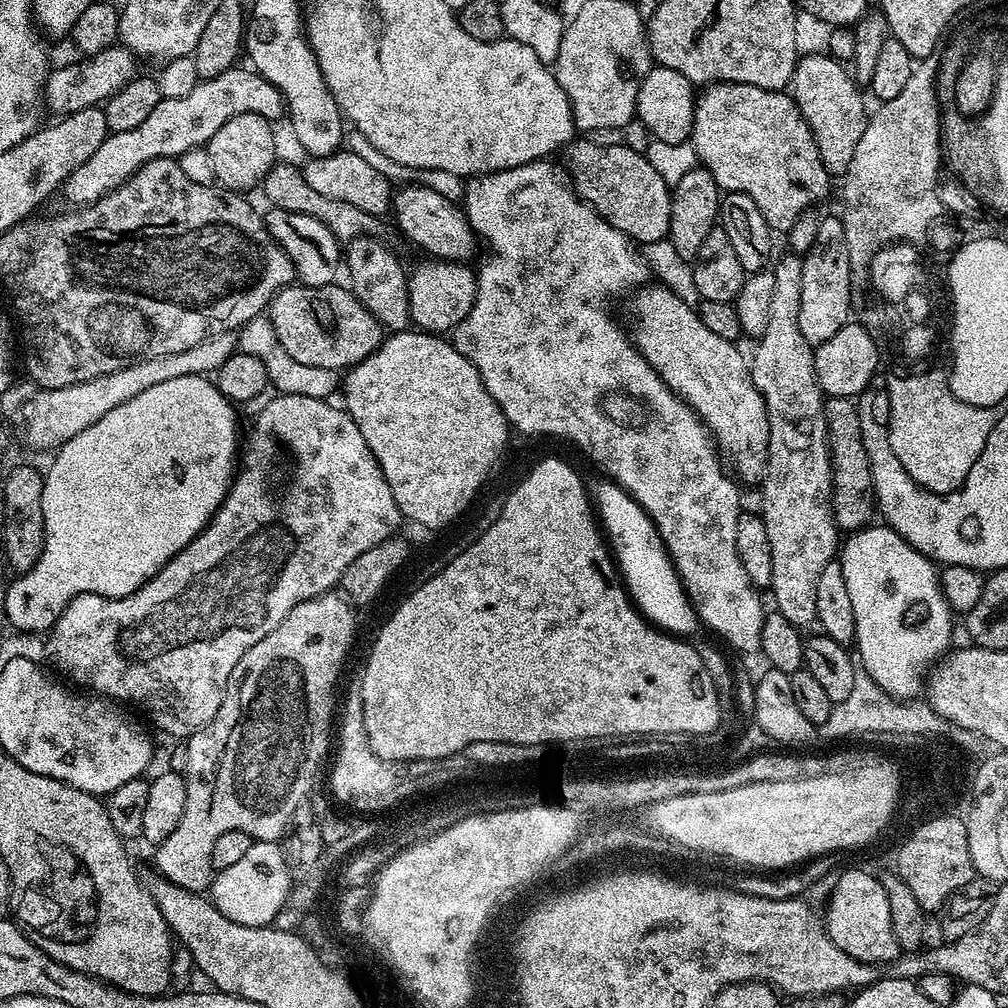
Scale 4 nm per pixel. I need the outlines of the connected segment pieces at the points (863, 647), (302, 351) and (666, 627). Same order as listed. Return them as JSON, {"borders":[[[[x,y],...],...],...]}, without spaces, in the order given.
{"borders":[[[[872,527],[851,533],[838,552],[842,578],[846,578],[854,606],[854,648],[862,668],[864,663],[863,671],[884,692],[900,702],[915,701],[921,695],[926,673],[949,651],[954,613],[940,589],[940,572],[930,557],[910,546],[893,528]]],[[[296,282],[277,292],[266,309],[272,320],[274,333],[286,350],[297,362],[308,366],[347,370],[362,362],[386,339],[386,330],[362,306],[362,302],[352,293],[351,287],[339,288],[333,282],[317,288],[306,288]]],[[[612,480],[605,481],[597,486],[596,492],[594,488],[594,504],[599,523],[605,532],[624,585],[628,589],[629,597],[636,604],[637,609],[653,625],[663,631],[676,636],[687,636],[686,634],[699,630],[699,616],[684,591],[684,586],[672,564],[672,560],[668,556],[668,550],[662,542],[655,524],[652,523],[644,508],[619,484]]]]}

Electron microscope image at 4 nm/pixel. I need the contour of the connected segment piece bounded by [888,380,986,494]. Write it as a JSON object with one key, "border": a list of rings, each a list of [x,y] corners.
{"border":[[[892,384],[892,392],[888,395],[888,437],[894,450],[894,458],[902,462],[906,474],[916,484],[930,492],[955,492],[964,485],[964,479],[970,474],[968,464],[982,454],[986,446],[984,436],[954,436],[948,424],[940,424],[934,416],[930,416],[924,408],[914,408],[910,397],[914,395],[914,384]]]}

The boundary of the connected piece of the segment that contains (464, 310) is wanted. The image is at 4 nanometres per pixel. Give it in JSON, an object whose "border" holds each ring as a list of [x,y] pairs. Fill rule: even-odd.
{"border":[[[424,258],[424,261],[413,272],[410,272],[410,275],[407,277],[408,309],[412,315],[412,324],[419,331],[433,334],[448,334],[468,317],[476,301],[476,272],[473,269],[468,269],[468,267],[469,265],[464,262]]]}

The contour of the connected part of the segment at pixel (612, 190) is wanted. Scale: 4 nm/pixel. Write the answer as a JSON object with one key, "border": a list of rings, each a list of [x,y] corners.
{"border":[[[573,139],[563,153],[563,163],[577,196],[637,245],[667,240],[672,194],[661,175],[650,166],[645,153],[628,149],[623,142],[595,144],[592,140],[595,139]]]}

